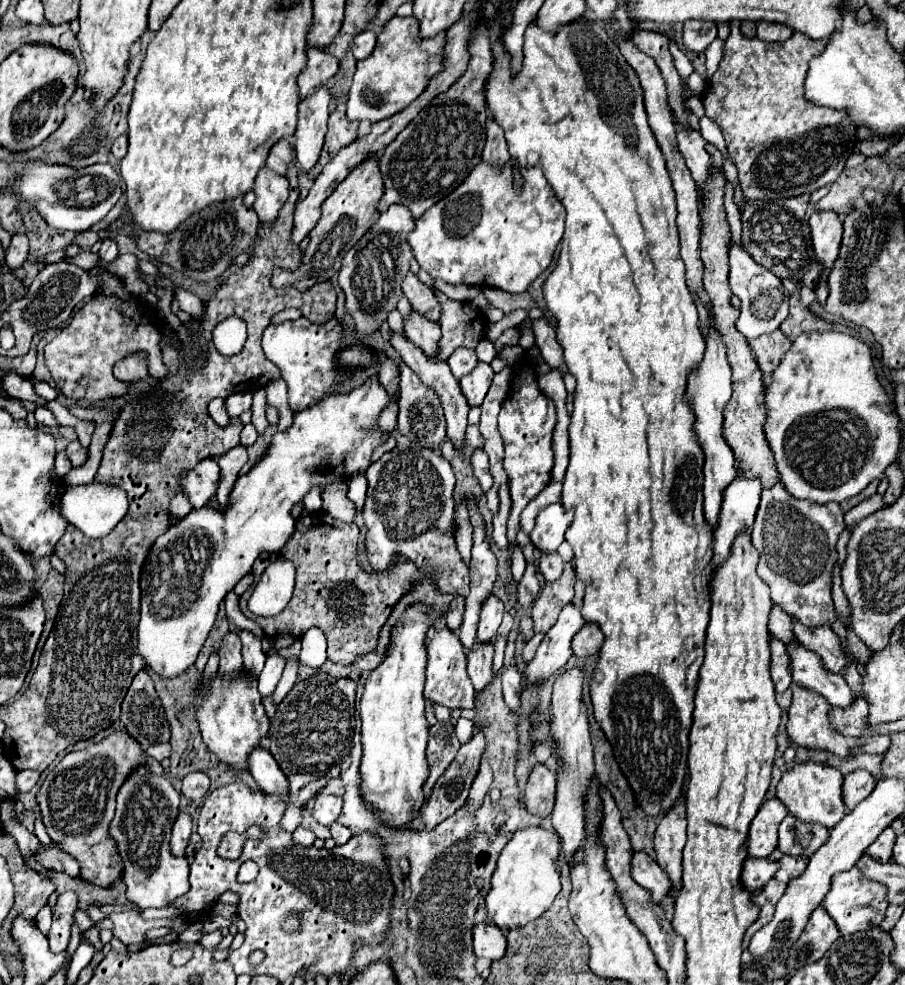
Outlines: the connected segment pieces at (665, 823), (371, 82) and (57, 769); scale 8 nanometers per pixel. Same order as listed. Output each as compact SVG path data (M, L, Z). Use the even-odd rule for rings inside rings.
M684 796L658 822L654 852L656 862L672 880L672 898L682 888L682 848L686 844L686 806Z
M394 16L390 22L386 22L382 32L378 34L374 52L368 58L356 62L354 82L348 94L348 118L380 122L404 110L428 88L430 80L442 70L444 44L446 32L432 36L432 40L424 40L414 16Z
M126 730L114 732L100 744L90 744L86 750L66 754L46 776L36 800L42 812L42 824L64 852L80 864L82 880L108 888L122 876L122 860L116 852L116 842L108 834L108 824L116 808L116 792L132 770L146 764L146 754Z

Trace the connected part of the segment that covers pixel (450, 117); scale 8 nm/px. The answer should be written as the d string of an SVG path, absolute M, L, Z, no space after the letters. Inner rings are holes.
M484 22L476 28L472 42L470 42L470 62L464 72L464 76L448 88L448 92L436 96L420 114L396 136L388 148L380 154L380 172L384 180L384 196L378 202L378 212L386 212L392 204L404 204L414 218L420 218L430 206L434 206L438 200L448 196L458 184L464 182L468 172L480 162L482 158L482 148L484 148L484 138L486 138L486 118L488 118L488 108L486 108L486 80L494 68L494 56L488 40L488 26Z

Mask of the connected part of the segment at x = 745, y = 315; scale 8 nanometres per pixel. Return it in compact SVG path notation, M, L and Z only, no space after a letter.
M730 240L730 254L728 254L728 264L730 264L730 290L734 296L740 298L740 318L736 322L736 328L748 338L756 338L760 334L774 332L786 318L788 318L788 298L786 290L782 286L782 280L774 276L770 270L764 266L758 266L754 258L738 246L734 240Z

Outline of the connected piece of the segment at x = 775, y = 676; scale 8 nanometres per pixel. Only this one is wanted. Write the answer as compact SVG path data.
M776 638L770 640L770 650L772 650L772 680L776 686L776 694L780 696L782 692L786 692L792 684L792 674L790 674L790 660L788 660L788 650L782 642L778 642Z

